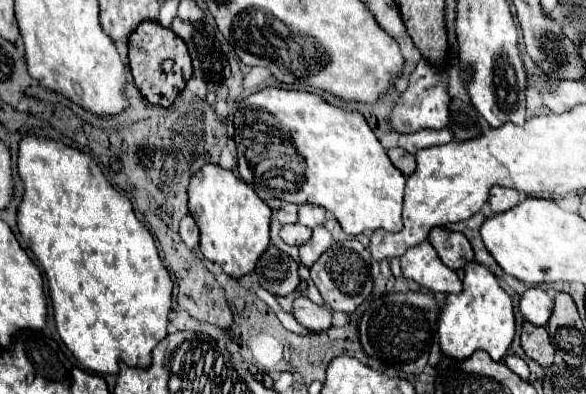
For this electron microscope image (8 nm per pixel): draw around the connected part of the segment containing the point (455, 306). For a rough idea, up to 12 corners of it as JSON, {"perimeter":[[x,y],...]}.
{"perimeter":[[482,265],[438,319],[442,355],[502,361],[516,333],[512,299]]}

